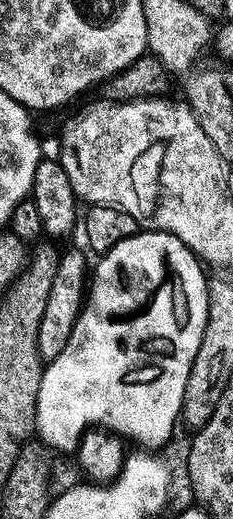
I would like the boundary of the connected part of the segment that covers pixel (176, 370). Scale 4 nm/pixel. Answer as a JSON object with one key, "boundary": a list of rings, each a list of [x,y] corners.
{"boundary":[[[147,230],[129,236],[121,240],[109,252],[102,255],[94,263],[93,273],[89,278],[89,289],[85,294],[83,309],[80,310],[77,320],[73,324],[73,332],[69,332],[69,340],[65,348],[55,358],[46,363],[39,399],[37,400],[37,412],[35,413],[35,428],[41,441],[50,446],[52,451],[71,450],[78,451],[79,441],[89,428],[102,428],[112,434],[118,434],[124,439],[132,438],[140,442],[143,448],[159,448],[171,438],[175,430],[175,421],[180,421],[183,413],[183,401],[185,400],[185,386],[189,384],[189,372],[193,368],[193,360],[197,356],[197,348],[201,348],[201,336],[205,332],[207,323],[207,283],[208,275],[203,275],[204,263],[196,258],[195,253],[185,245],[183,241],[172,234],[164,234],[161,230]]]}

